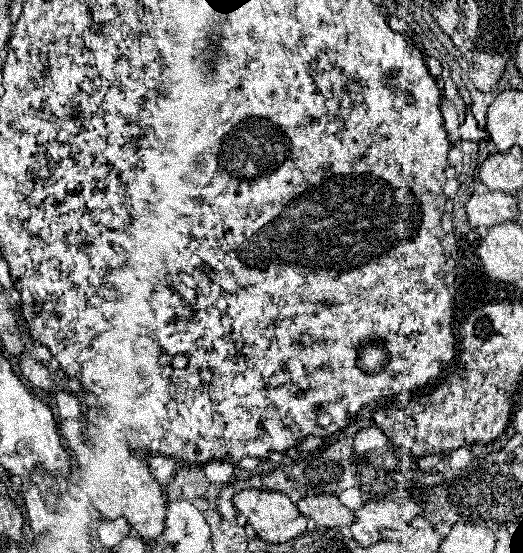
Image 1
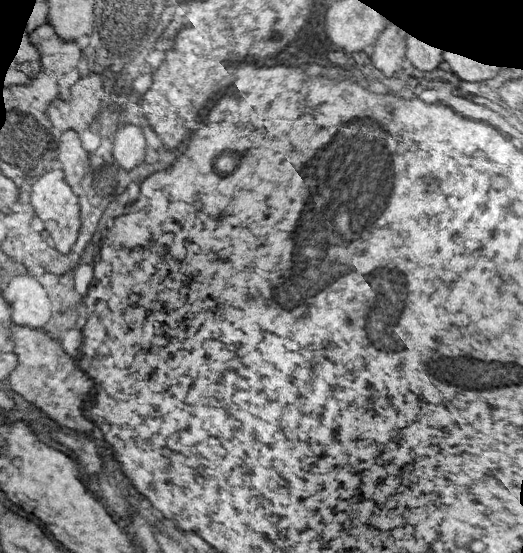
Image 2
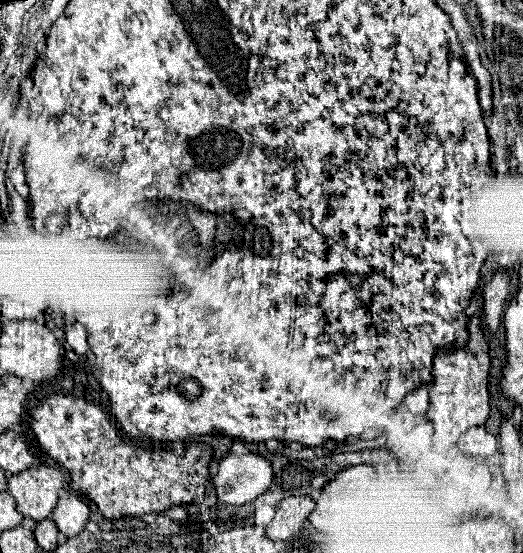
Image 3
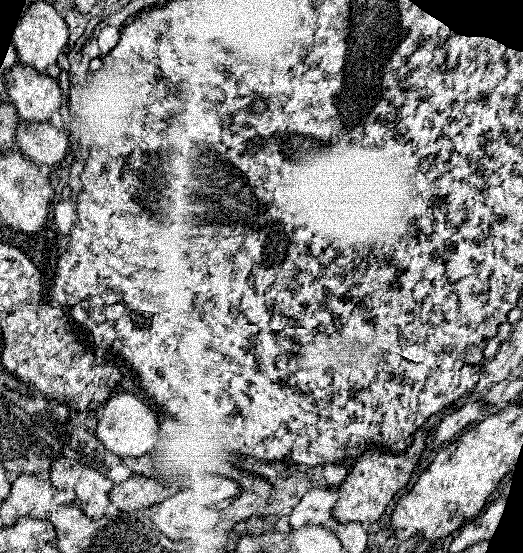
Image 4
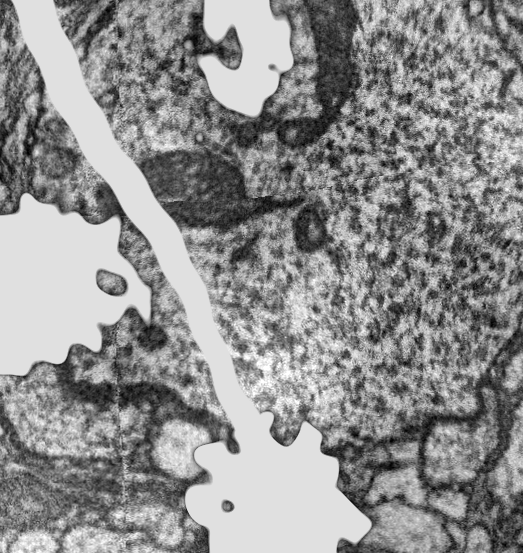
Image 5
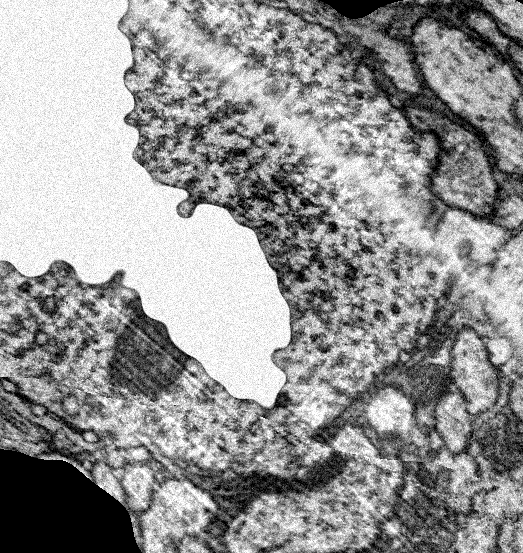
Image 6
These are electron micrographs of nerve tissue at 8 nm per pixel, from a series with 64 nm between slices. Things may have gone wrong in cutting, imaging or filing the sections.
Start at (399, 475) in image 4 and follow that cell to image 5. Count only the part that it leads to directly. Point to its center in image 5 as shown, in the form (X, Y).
(458, 447)

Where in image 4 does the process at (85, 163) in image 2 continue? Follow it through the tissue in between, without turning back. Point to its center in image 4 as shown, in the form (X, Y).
(138, 492)

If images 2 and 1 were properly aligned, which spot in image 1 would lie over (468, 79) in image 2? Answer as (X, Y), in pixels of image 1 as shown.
(488, 122)

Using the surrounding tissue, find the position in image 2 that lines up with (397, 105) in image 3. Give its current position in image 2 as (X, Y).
(322, 507)

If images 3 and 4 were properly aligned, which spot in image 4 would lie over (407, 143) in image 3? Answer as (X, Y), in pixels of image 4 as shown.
(448, 258)

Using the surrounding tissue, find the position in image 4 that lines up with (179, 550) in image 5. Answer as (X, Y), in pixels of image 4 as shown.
(97, 522)

